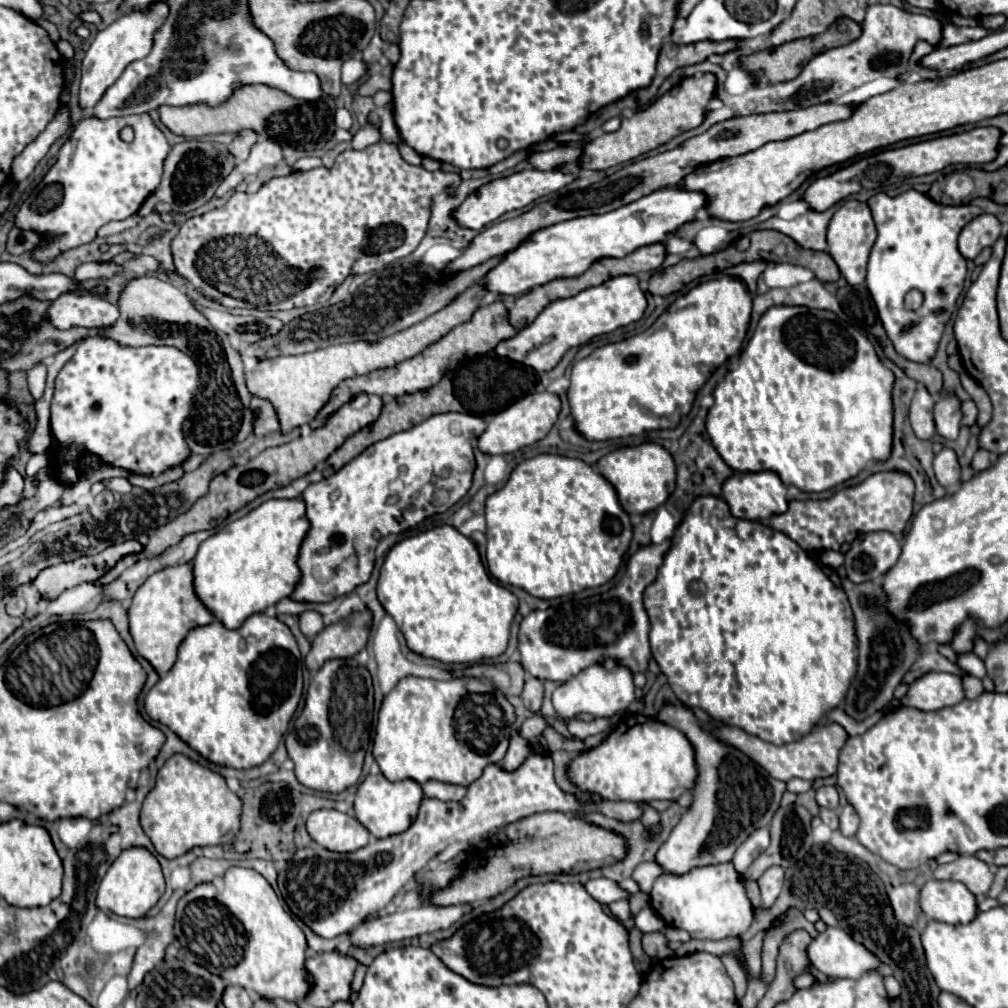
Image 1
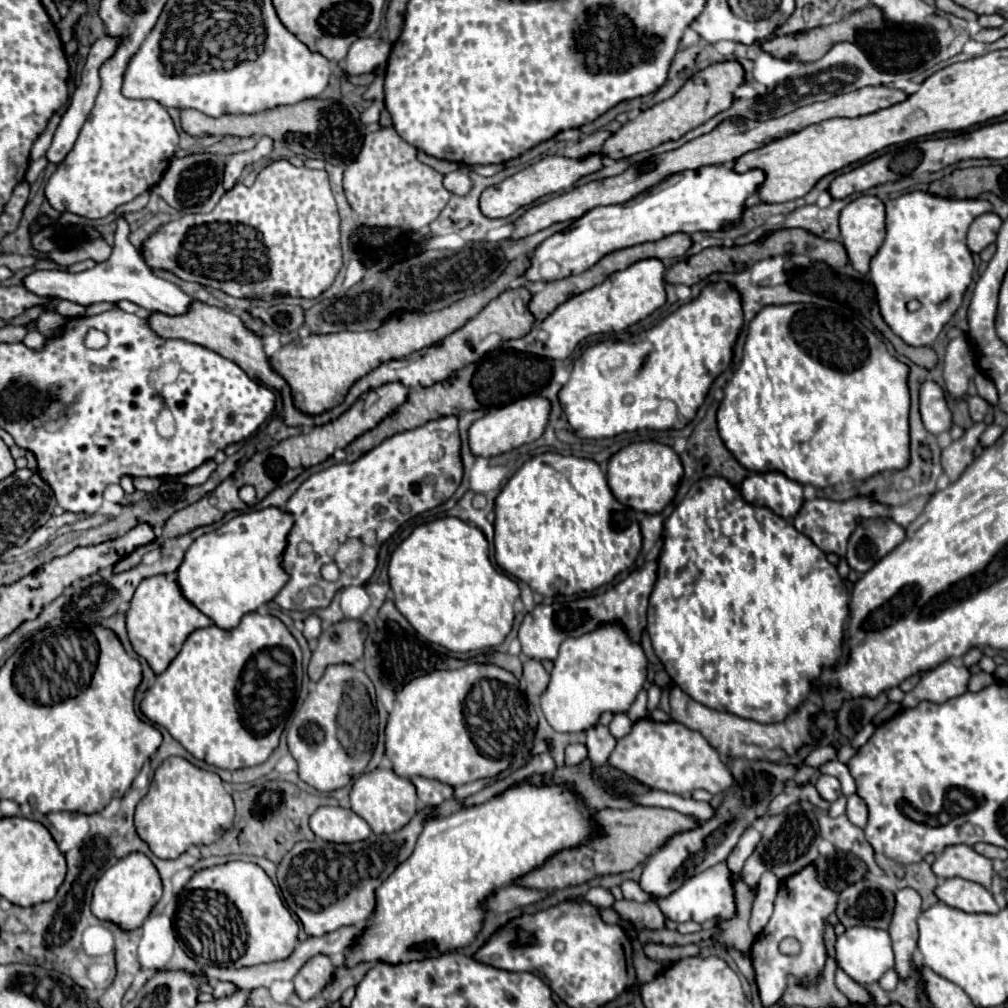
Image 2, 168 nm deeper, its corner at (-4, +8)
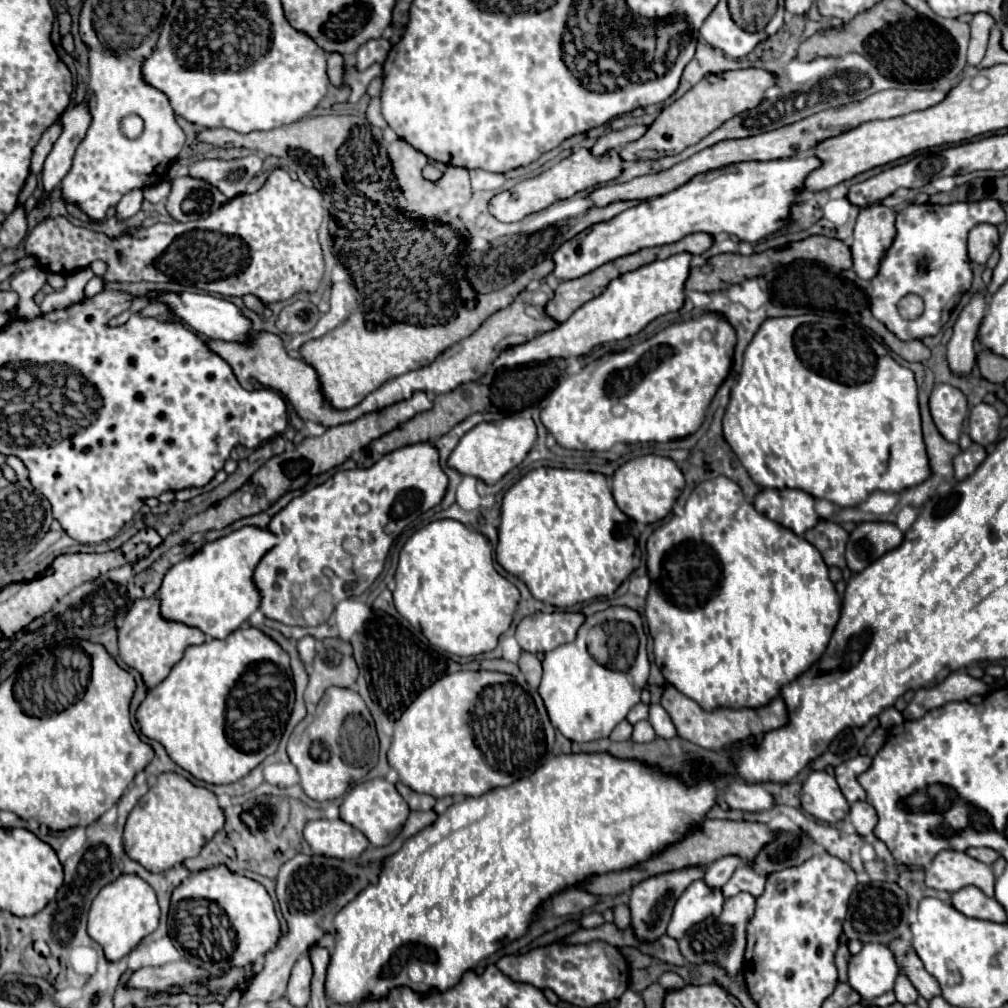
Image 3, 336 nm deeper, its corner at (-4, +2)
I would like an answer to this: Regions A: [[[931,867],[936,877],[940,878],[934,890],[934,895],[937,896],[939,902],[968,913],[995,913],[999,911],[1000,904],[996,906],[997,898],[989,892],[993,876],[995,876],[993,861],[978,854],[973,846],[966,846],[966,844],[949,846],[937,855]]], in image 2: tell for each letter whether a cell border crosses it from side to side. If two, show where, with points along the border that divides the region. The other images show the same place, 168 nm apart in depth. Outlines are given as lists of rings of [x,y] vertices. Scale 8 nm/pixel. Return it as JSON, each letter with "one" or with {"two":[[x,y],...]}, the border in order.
{"A":{"two":[[940,878],[964,877],[980,883],[988,889]]}}

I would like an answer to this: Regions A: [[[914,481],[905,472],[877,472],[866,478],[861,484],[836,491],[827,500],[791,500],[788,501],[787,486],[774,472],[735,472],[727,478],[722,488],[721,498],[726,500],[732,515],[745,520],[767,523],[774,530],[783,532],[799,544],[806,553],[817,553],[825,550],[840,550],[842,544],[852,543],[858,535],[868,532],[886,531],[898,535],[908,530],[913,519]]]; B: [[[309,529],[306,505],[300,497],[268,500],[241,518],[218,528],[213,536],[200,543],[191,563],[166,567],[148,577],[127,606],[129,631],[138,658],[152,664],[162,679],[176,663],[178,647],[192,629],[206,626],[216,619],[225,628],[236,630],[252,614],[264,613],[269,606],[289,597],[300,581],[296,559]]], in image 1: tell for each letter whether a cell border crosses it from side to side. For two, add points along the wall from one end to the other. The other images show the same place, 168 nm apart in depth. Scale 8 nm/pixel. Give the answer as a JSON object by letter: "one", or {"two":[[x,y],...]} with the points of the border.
{"A":{"two":[[789,501],[785,511],[772,515],[765,521]]},"B":{"two":[[191,563],[193,590],[197,598],[214,618]]}}

